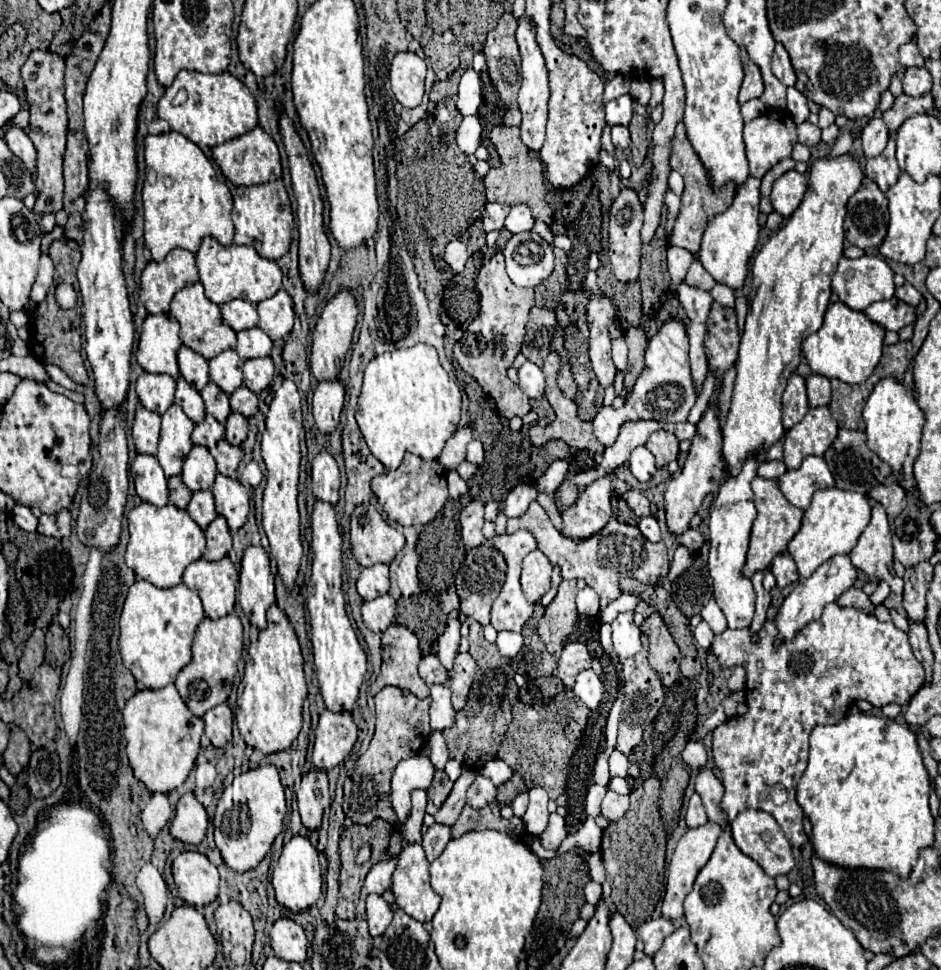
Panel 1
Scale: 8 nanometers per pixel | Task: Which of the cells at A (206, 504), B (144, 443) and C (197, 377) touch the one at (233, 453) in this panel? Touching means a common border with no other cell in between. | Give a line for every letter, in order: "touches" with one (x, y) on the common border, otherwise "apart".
A: apart
B: apart
C: apart

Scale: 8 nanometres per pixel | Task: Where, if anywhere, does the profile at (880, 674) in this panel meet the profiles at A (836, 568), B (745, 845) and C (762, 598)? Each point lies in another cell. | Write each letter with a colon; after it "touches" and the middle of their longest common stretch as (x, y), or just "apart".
A: touches (800, 629)
B: touches (773, 817)
C: touches (757, 632)

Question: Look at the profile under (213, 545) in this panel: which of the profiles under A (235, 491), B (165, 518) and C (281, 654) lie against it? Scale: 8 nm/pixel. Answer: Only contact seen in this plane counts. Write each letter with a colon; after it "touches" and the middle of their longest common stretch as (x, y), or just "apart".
A: touches (226, 522)
B: touches (205, 543)
C: apart

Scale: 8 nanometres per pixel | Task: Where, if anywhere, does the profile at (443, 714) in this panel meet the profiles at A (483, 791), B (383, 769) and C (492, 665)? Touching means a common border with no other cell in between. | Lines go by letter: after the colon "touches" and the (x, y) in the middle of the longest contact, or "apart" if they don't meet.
A: apart
B: touches (428, 714)
C: touches (452, 725)

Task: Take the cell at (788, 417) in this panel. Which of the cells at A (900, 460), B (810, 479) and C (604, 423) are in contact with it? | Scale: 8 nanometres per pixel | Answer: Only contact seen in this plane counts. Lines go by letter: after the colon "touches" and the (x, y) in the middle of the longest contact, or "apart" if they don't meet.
A: apart
B: apart
C: apart

